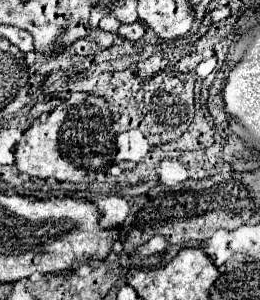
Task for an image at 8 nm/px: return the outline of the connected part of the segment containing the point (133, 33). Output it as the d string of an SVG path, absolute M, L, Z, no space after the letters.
M134 22L134 24L128 24L128 26L122 24L122 26L118 28L118 34L120 34L122 38L130 40L130 42L136 42L136 40L140 40L140 38L144 36L144 30L146 30L144 22Z

